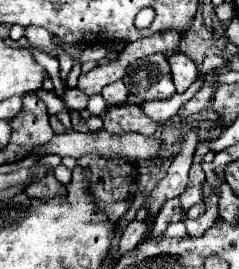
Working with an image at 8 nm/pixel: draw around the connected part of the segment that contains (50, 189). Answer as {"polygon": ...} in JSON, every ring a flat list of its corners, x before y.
{"polygon":[[49,167,49,173,39,181,25,189,29,197,37,197,39,201,51,201,53,197,65,197,65,187,53,177,53,171]]}

